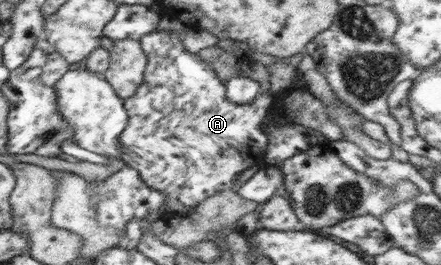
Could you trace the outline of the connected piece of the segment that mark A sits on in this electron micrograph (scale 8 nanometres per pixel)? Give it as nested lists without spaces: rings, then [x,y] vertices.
[[[162,30],[143,34],[138,41],[146,64],[142,82],[128,98],[122,99],[127,122],[118,136],[119,157],[139,173],[147,187],[160,191],[164,198],[178,200],[182,206],[195,207],[218,191],[234,190],[232,180],[256,164],[265,153],[267,136],[262,132],[260,121],[270,112],[274,96],[269,92],[257,94],[252,104],[228,102],[225,83],[197,53],[184,50],[180,37]]]

